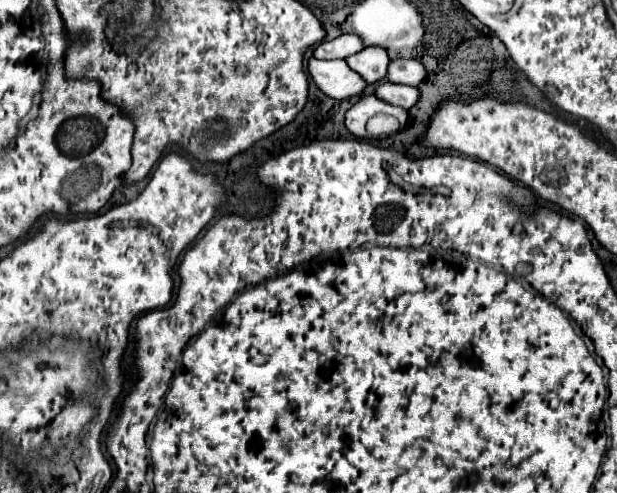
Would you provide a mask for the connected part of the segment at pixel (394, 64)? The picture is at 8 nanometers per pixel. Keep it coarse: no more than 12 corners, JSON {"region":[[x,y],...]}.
{"region":[[417,59],[389,63],[387,79],[417,87],[425,67]]}

